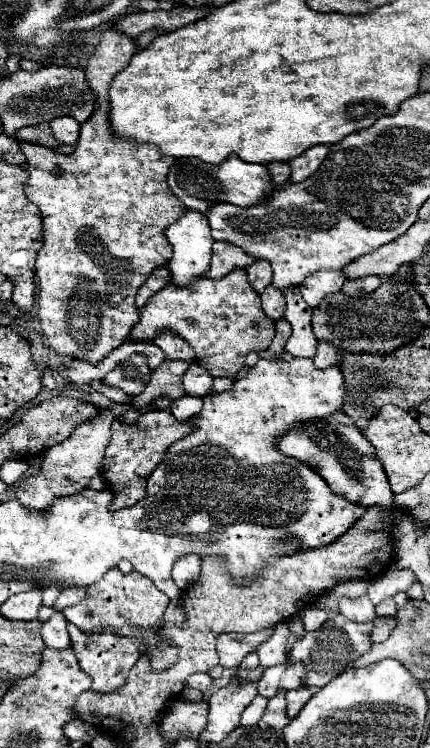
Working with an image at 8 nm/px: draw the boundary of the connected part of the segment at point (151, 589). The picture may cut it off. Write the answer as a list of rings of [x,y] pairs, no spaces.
[[[113,566],[105,572],[101,580],[87,586],[87,598],[81,604],[65,608],[63,614],[71,624],[75,624],[83,632],[91,632],[95,628],[113,628],[113,630],[123,630],[123,634],[127,636],[141,634],[141,642],[145,644],[145,650],[151,652],[151,666],[155,670],[163,670],[177,660],[177,652],[179,652],[173,646],[167,644],[161,646],[161,638],[159,638],[161,634],[157,630],[159,628],[157,624],[163,624],[163,612],[167,604],[169,598],[161,590],[157,590],[147,576],[135,570],[123,574],[119,572],[117,566]]]

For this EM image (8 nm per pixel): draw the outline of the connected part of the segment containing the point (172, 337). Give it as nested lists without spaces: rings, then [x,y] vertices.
[[[161,330],[155,338],[153,344],[157,344],[169,360],[185,360],[185,362],[195,362],[195,352],[189,346],[187,340],[183,340],[179,334],[173,330]]]

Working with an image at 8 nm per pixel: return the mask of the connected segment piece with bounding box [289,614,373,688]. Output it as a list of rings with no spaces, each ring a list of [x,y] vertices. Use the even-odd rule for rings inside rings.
[[[341,614],[333,616],[331,620],[327,620],[319,630],[315,632],[307,632],[303,638],[293,642],[293,648],[289,650],[289,664],[301,662],[307,666],[307,676],[303,678],[303,682],[309,688],[323,688],[331,678],[339,676],[345,668],[353,666],[353,660],[357,660],[359,656],[363,656],[369,648],[369,634],[373,630],[373,624],[359,624],[359,622],[351,622],[345,620]]]

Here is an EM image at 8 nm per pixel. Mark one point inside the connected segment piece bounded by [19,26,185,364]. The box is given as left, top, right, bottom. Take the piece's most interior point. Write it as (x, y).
(105, 207)

